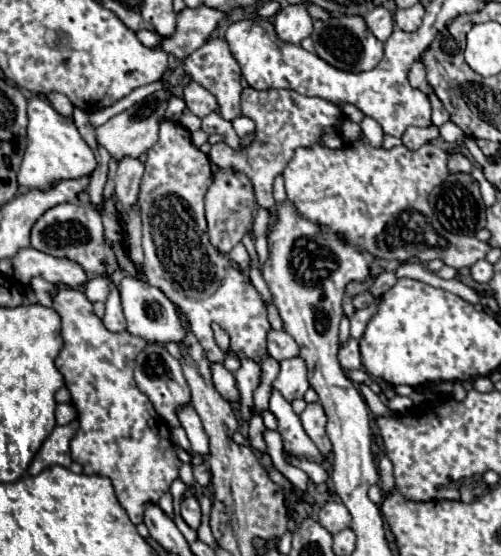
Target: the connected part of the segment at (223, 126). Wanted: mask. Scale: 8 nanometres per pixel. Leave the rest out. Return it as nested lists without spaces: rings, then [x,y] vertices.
[[[214,111],[214,113],[206,115],[206,117],[202,119],[202,129],[204,129],[208,135],[212,135],[212,133],[224,135],[224,137],[226,137],[226,143],[228,143],[230,147],[240,149],[240,137],[236,135],[236,131],[234,131],[234,127],[232,127],[232,121],[226,121],[220,113]]]

